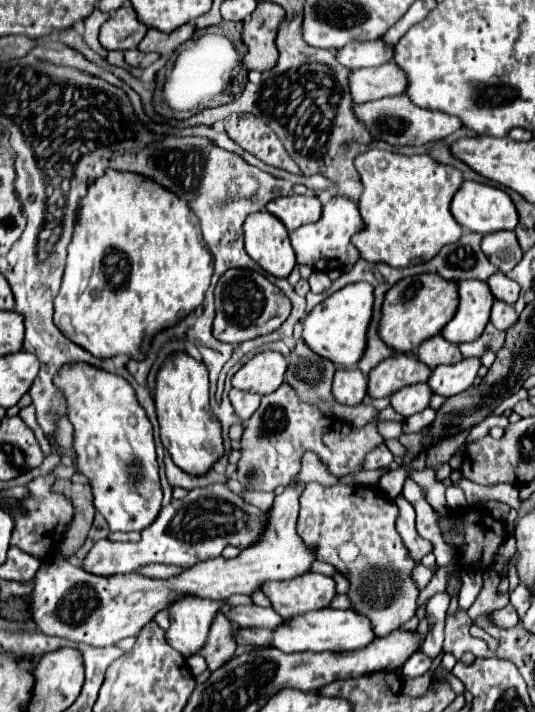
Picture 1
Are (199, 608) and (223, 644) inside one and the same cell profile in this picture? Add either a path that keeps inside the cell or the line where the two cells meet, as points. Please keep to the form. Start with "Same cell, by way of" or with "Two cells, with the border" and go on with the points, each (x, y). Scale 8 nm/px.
Two cells, with the border (200, 654), (200, 650), (206, 646), (211, 625), (218, 612)

